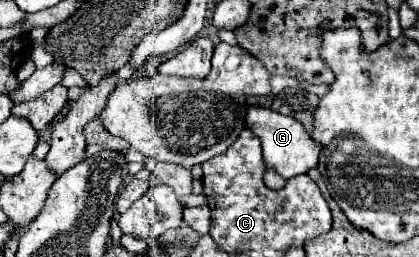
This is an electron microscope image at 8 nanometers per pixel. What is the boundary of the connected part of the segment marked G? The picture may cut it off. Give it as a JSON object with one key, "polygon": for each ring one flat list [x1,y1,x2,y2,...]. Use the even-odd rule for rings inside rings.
{"polygon":[[250,107,248,115,246,115,246,127,262,141,266,169,276,171,286,181,300,173,308,173,312,167,318,165,318,155,320,155,322,145,316,143,306,133,306,129,300,125,300,121,296,121,294,117,280,115,266,107]]}

